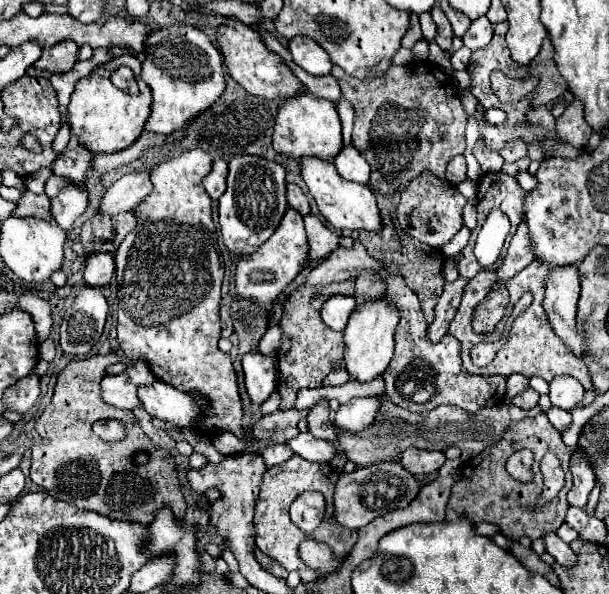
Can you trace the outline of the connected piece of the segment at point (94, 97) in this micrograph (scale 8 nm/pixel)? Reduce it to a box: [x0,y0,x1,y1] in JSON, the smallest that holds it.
[69,54,151,152]

